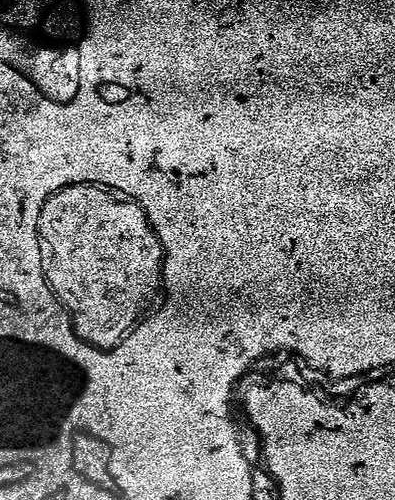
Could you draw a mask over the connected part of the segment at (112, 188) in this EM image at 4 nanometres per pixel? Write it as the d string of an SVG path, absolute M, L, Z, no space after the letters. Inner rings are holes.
M103 179L68 181L67 188L47 199L39 219L47 283L72 317L78 339L102 351L118 349L122 341L130 340L135 326L150 316L145 301L153 297L153 265L161 265L157 237L153 237L153 229L145 225L145 213L117 213L117 188L118 185L106 183ZM129 301L137 301L141 309L133 309Z

